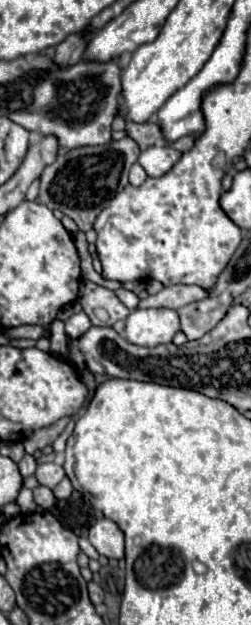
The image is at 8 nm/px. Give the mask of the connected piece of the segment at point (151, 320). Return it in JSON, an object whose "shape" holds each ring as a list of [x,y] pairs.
{"shape":[[[169,308],[131,310],[127,316],[127,340],[139,346],[169,344],[179,330],[179,316]]]}

